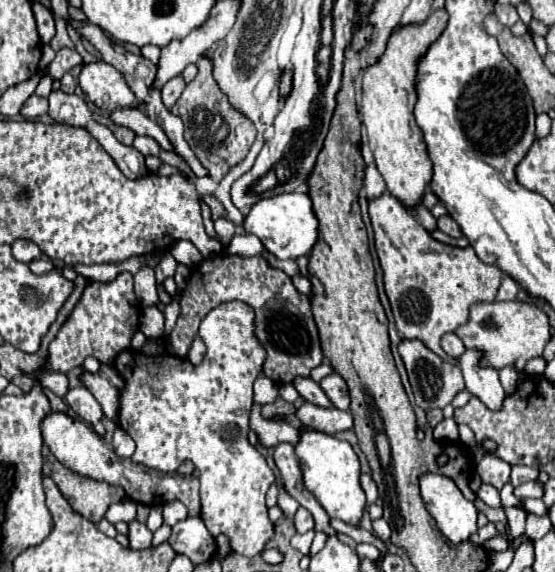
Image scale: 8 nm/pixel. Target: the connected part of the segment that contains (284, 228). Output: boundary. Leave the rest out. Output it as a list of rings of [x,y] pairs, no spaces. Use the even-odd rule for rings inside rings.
[[[279,194],[271,198],[261,198],[253,204],[249,214],[243,220],[243,232],[255,234],[267,252],[275,254],[281,260],[299,258],[311,252],[315,240],[317,240],[317,218],[311,208],[311,198],[307,194]]]

